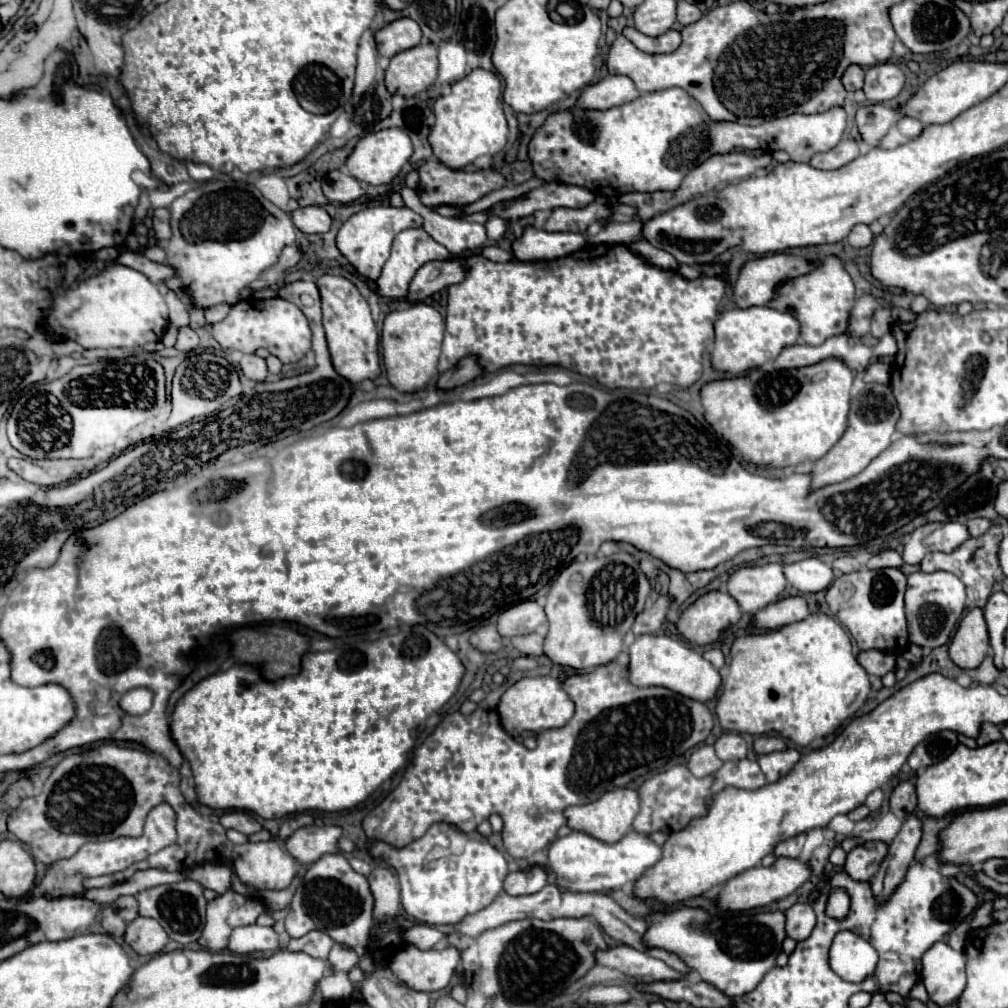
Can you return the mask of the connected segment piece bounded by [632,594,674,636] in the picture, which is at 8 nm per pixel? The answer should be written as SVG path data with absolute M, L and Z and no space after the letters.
M662 594L650 608L640 612L640 616L636 618L636 622L632 626L632 632L636 636L654 634L662 626L662 622L666 620L666 612L668 612L672 602L674 602L674 598L670 594Z

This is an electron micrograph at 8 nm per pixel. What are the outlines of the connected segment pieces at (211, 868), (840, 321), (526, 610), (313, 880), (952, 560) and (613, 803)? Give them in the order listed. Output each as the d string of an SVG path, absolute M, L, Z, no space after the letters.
M208 862L188 870L190 880L196 880L204 888L210 888L218 894L224 894L226 890L230 890L230 876L232 876L230 866L222 862Z
M826 256L816 272L808 272L808 276L800 276L800 280L788 280L788 284L782 284L780 292L776 292L776 300L768 306L792 312L802 326L800 338L806 344L816 346L830 336L846 332L848 316L854 306L854 282L838 258Z
M526 600L500 614L498 632L500 636L506 636L506 638L520 636L520 634L532 634L544 622L546 622L544 610L536 602Z
M328 854L316 860L304 874L286 916L286 932L290 934L290 938L302 938L312 930L320 930L334 942L354 948L360 956L360 970L364 974L372 974L376 970L376 962L368 950L372 904L374 898L368 888L368 880L362 874L354 872L342 854Z
M992 526L986 534L978 536L978 538L972 538L972 540L966 540L956 552L930 552L920 568L922 572L938 572L938 570L944 570L944 572L950 572L954 576L958 576L964 586L966 586L966 592L968 592L968 600L970 600L970 606L978 606L978 608L984 608L990 594L992 594L992 586L996 582L996 572L1000 568L998 564L998 546L1002 542L1002 528L1000 526Z
M616 788L616 790L610 790L610 792L602 794L594 802L568 808L566 810L566 820L568 820L568 826L572 830L588 832L590 836L596 836L598 840L604 840L604 842L612 844L612 842L620 840L632 828L632 822L634 822L638 812L640 812L640 794L638 794L638 790L636 788Z

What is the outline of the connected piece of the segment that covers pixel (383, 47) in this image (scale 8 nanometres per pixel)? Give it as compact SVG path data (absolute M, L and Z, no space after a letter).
M400 18L376 32L376 44L380 56L392 58L394 54L418 46L422 40L420 26L410 18Z

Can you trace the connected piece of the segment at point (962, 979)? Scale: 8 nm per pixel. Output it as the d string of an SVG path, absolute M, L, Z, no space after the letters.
M946 942L934 944L924 954L924 960L922 960L922 982L934 1004L938 1004L938 1006L954 1004L966 988L966 956L964 956L964 952L952 950Z

